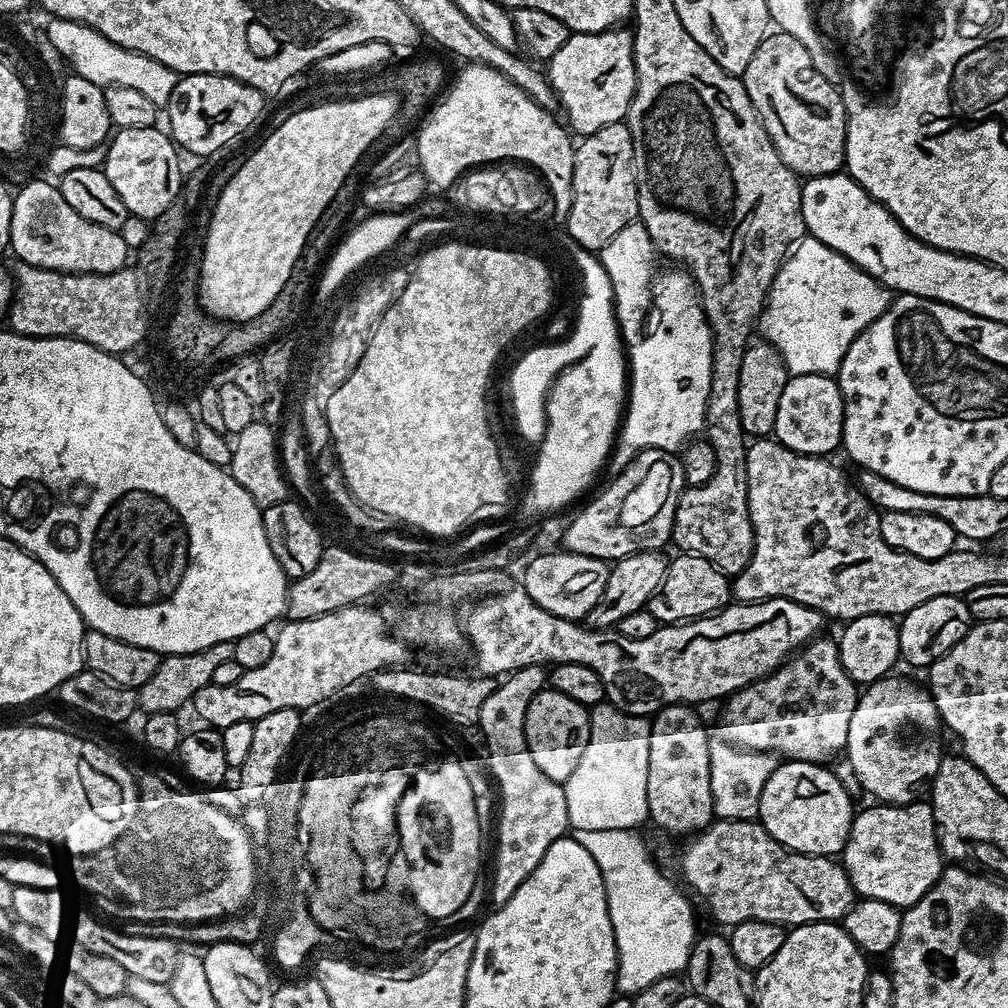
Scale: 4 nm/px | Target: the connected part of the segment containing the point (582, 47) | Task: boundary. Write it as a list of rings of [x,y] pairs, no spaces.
[[[624,26],[606,32],[574,32],[546,62],[547,80],[564,108],[564,116],[571,131],[583,138],[594,134],[602,126],[621,123],[628,115],[628,107],[636,92],[633,33]]]

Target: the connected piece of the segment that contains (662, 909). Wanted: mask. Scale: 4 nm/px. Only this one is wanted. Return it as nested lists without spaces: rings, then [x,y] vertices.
[[[626,829],[575,830],[572,837],[590,851],[602,874],[616,939],[619,979],[644,976],[643,983],[652,984],[664,976],[680,974],[687,969],[698,931],[692,917],[692,904],[680,893],[681,885],[676,885],[652,862],[647,842],[638,835],[637,831]]]

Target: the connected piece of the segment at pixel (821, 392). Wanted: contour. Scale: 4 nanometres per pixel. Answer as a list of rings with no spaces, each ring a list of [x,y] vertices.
[[[802,374],[789,378],[778,401],[774,436],[791,452],[800,452],[804,456],[827,457],[832,454],[828,452],[834,451],[835,448],[839,449],[844,438],[844,399],[840,393],[839,383],[832,376],[819,376],[818,374]]]

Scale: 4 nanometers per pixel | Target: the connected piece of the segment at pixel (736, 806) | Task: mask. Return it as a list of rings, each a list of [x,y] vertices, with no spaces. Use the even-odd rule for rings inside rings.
[[[722,738],[709,739],[710,750],[710,794],[712,811],[721,820],[756,820],[760,814],[762,790],[774,774],[778,757],[774,752],[751,752],[735,748]]]

